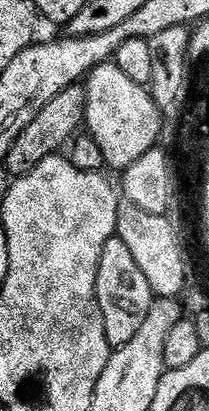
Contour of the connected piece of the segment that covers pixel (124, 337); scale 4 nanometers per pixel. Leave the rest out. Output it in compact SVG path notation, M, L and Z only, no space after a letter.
M112 237L102 247L102 259L98 263L96 298L109 346L113 350L121 349L123 345L130 343L130 339L134 339L134 335L138 335L146 315L150 315L154 294L150 279L142 275L142 267L138 267L134 255L130 255L130 247L126 247L120 237Z

